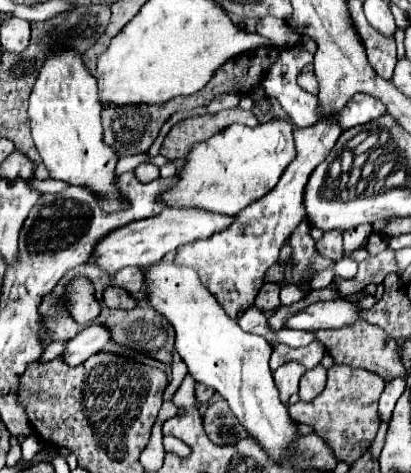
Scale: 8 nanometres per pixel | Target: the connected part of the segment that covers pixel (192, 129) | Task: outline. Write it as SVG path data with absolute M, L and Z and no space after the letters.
M240 108L222 110L218 114L186 118L168 132L168 136L160 148L160 154L170 160L184 158L184 156L188 156L190 148L194 148L194 144L212 138L214 134L218 134L220 130L224 130L226 126L230 126L234 122L242 122L246 126L256 126L258 118L252 112L244 112Z

